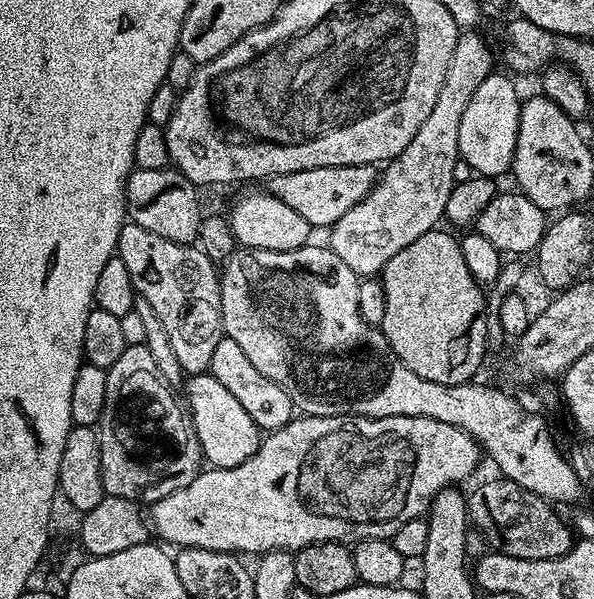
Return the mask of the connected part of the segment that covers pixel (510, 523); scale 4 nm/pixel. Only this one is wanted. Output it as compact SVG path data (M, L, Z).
M497 478L484 482L467 496L471 526L486 537L489 546L520 560L551 560L552 557L560 557L568 553L576 539L571 526L567 522L562 523L554 513L555 508L534 491L526 490L508 478Z

